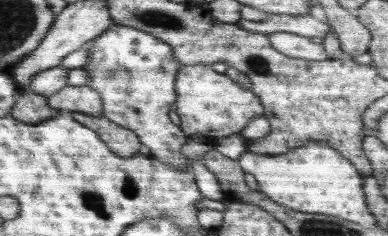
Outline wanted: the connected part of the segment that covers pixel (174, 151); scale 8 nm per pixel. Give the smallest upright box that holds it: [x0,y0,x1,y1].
[82,25,192,170]

